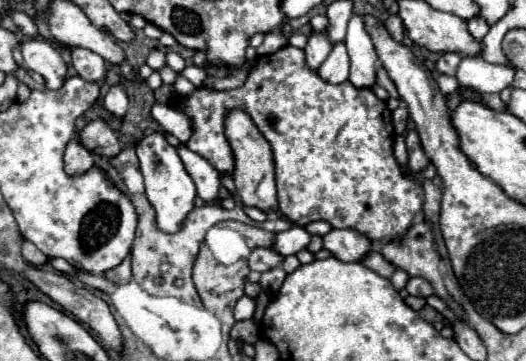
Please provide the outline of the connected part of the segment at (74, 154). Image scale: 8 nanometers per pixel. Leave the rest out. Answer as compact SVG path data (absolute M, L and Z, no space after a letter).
M74 137L68 147L66 147L66 153L64 153L64 169L68 175L76 177L76 175L82 175L86 173L88 169L92 169L94 165L94 159L92 159L92 153L88 153L88 149L84 149L78 141L78 137Z

